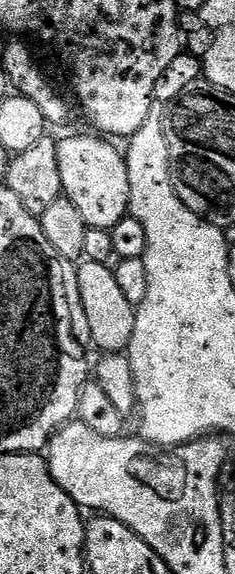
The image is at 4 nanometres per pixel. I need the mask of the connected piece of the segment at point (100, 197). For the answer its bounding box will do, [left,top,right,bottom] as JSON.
[57,135,131,230]

